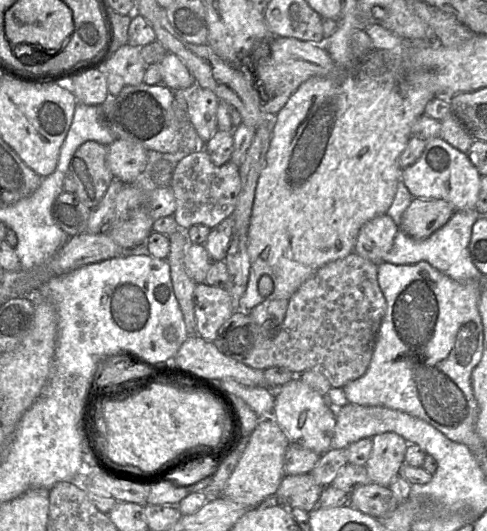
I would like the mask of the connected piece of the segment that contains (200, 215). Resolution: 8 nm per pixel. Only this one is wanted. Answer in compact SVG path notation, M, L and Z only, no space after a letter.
M205 150L183 157L174 165L170 181L176 200L173 217L179 228L187 231L193 225L203 224L212 229L230 217L236 207L240 185L239 167L231 161L216 166Z

